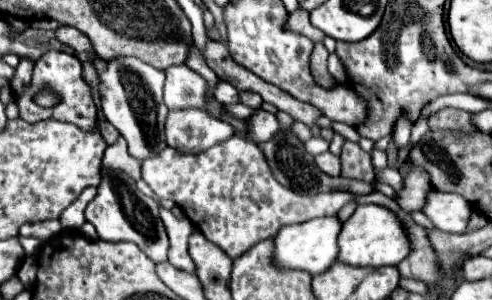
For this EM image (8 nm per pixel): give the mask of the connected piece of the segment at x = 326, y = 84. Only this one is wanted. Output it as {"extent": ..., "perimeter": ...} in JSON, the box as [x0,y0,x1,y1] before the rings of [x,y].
{"extent":[310,42,338,90],"perimeter":[[[318,42],[314,46],[314,52],[310,56],[310,70],[312,70],[312,76],[314,80],[318,80],[318,84],[326,90],[334,88],[338,82],[334,80],[334,76],[330,76],[328,68],[326,68],[326,60],[328,60],[328,50],[324,48],[322,42]]]}

